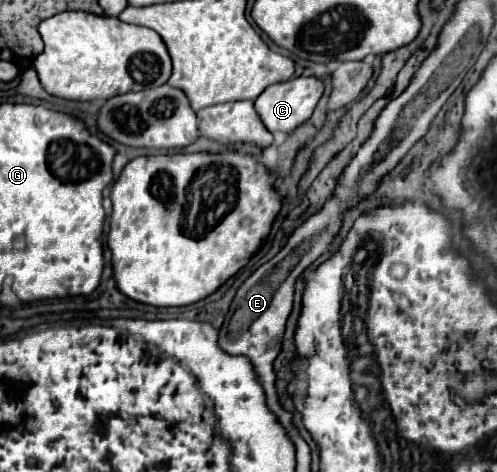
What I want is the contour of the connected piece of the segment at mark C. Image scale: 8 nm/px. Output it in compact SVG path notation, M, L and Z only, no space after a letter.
M297 76L291 78L283 84L269 86L257 100L255 100L255 110L259 110L259 118L265 124L269 132L293 132L299 124L311 118L315 104L319 102L323 94L323 82L313 76Z

